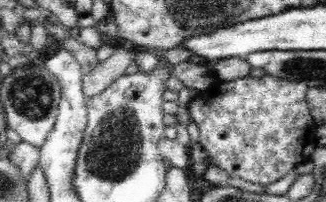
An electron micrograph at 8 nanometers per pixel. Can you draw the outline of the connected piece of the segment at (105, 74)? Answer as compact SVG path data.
M121 46L115 48L112 57L99 65L87 75L82 76L82 92L84 97L93 98L102 90L105 90L114 80L120 78L131 65L133 58L138 51L134 49L126 50Z

